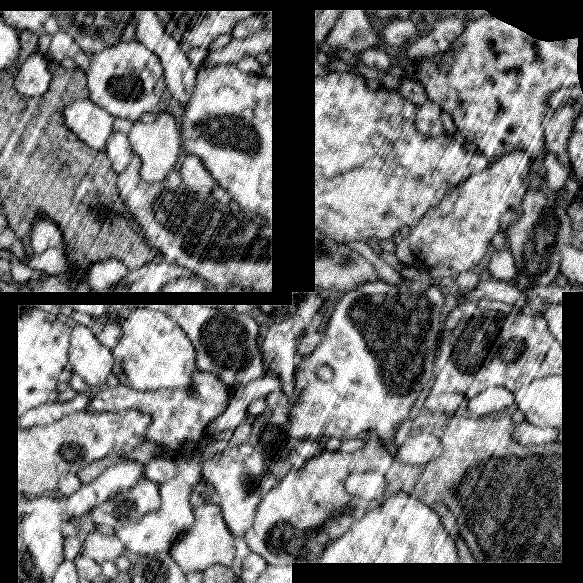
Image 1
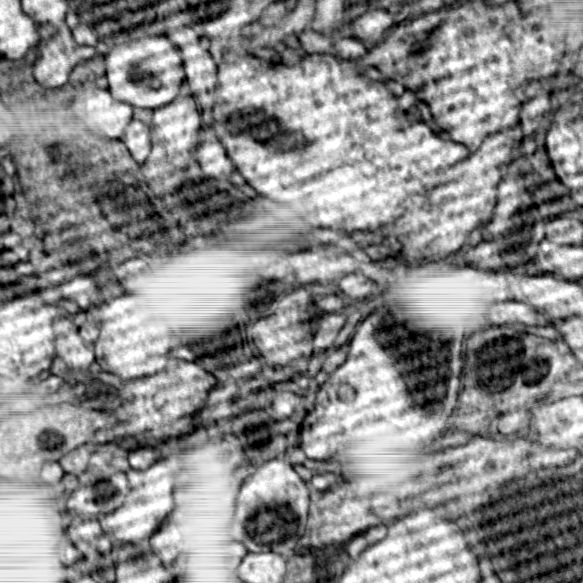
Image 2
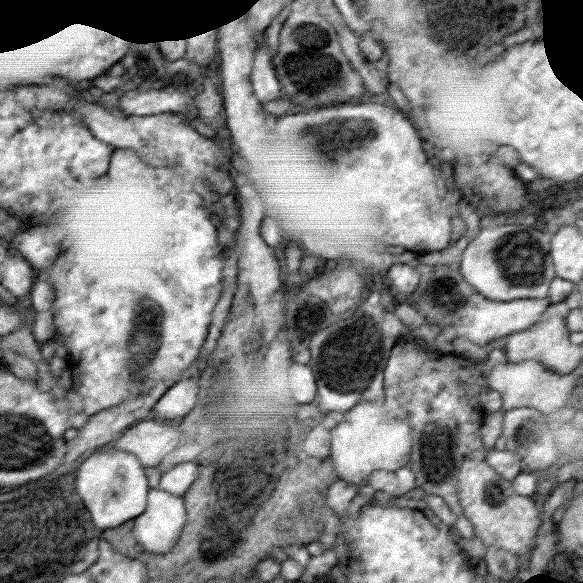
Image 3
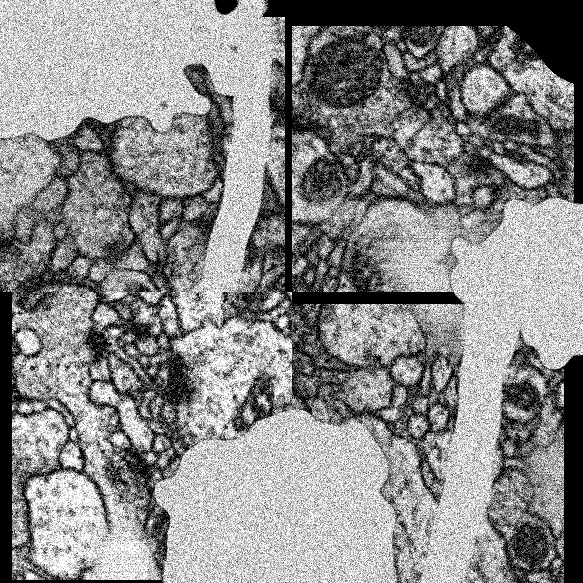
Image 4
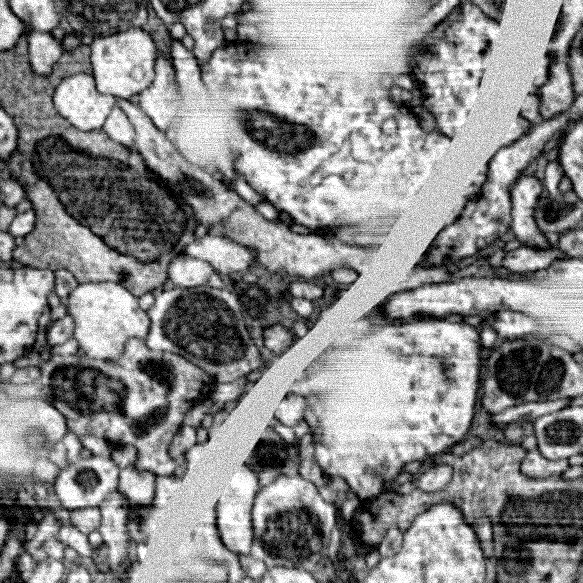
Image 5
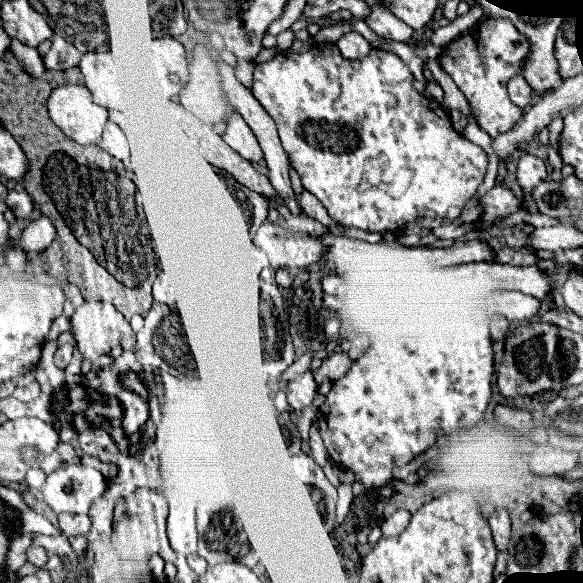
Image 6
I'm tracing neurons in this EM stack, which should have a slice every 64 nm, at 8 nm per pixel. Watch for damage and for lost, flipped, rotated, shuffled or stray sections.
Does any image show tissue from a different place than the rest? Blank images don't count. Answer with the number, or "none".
4

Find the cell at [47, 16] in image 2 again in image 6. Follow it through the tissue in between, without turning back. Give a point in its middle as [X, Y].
[22, 21]

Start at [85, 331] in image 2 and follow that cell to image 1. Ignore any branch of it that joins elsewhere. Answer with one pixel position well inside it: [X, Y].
[111, 334]

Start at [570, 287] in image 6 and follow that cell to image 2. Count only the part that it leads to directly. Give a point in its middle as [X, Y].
[582, 339]

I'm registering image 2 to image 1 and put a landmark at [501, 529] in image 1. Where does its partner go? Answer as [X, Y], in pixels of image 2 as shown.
[523, 550]

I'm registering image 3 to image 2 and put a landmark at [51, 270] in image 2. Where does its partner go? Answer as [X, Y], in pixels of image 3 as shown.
[325, 531]

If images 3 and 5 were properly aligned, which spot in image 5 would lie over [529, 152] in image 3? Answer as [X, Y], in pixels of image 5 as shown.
[391, 567]

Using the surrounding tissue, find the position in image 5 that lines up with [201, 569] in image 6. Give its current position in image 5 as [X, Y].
[258, 573]

